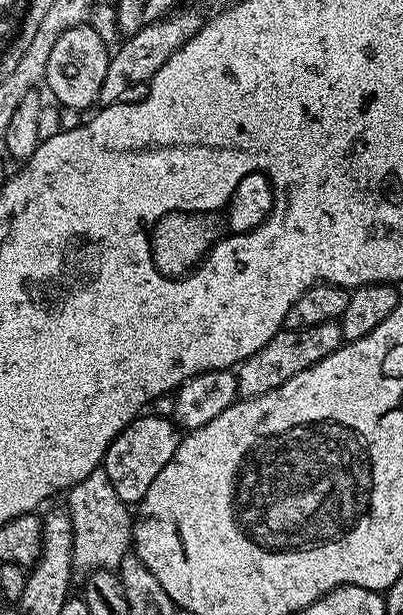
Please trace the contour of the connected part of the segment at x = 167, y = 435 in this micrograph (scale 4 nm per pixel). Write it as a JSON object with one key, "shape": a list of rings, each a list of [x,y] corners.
{"shape":[[[141,415],[136,417],[110,443],[104,456],[102,473],[109,477],[120,500],[138,503],[150,491],[150,483],[158,471],[172,461],[174,451],[180,445],[181,434],[169,418]]]}

